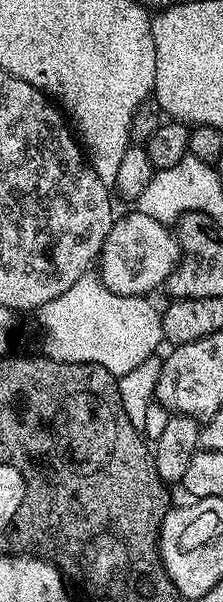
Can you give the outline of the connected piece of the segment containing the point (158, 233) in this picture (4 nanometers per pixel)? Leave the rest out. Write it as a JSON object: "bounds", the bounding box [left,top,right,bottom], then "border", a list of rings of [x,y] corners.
{"bounds":[98,210,181,297],"border":[[[132,210],[113,223],[98,257],[98,275],[104,285],[116,294],[147,297],[152,294],[148,292],[167,281],[181,259],[180,244],[173,229],[160,220]]]}

